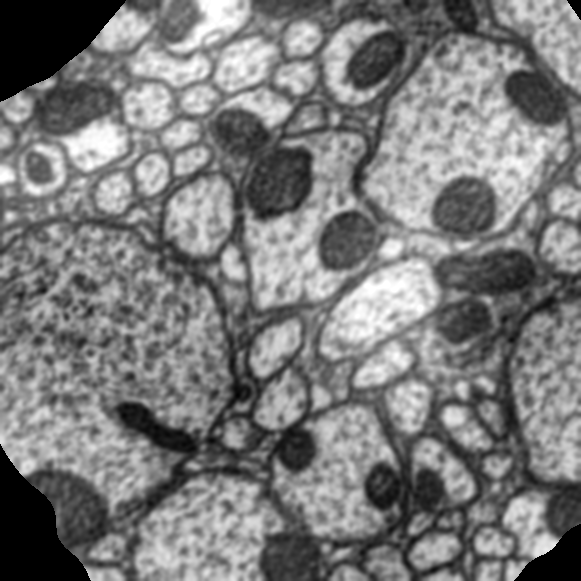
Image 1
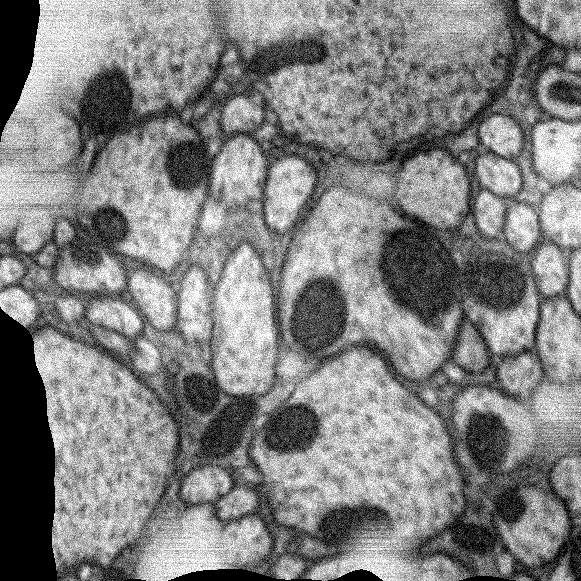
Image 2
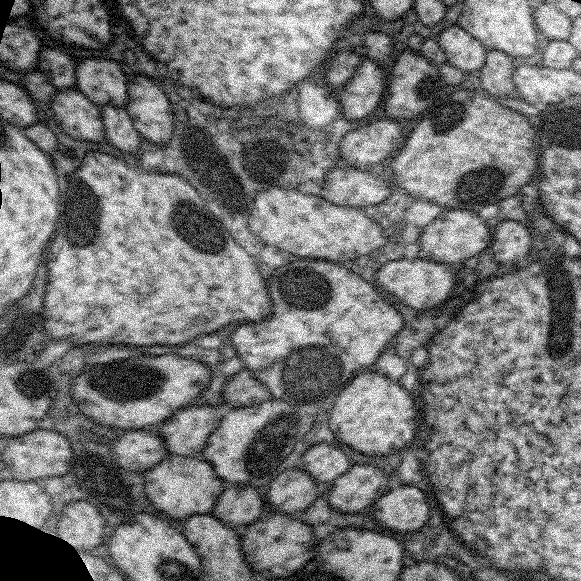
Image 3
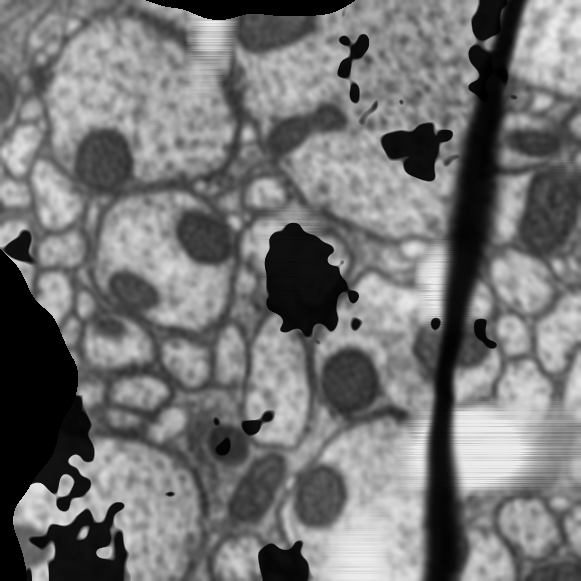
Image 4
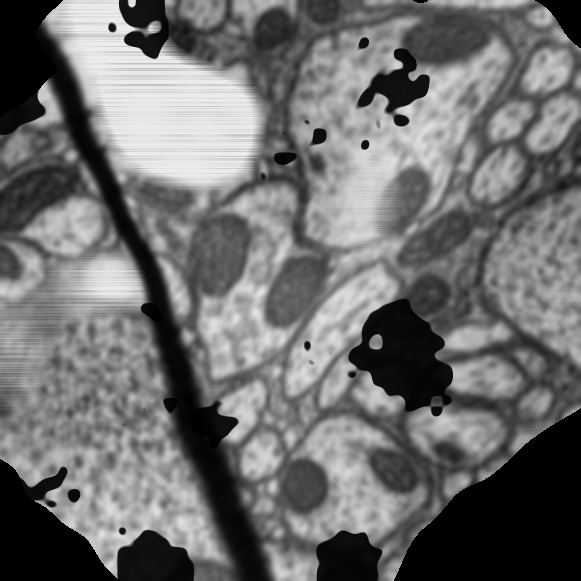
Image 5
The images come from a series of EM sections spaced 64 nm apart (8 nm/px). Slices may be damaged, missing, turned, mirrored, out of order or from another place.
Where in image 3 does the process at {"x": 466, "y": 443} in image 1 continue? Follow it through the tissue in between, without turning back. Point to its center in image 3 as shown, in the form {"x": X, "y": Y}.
{"x": 363, "y": 93}

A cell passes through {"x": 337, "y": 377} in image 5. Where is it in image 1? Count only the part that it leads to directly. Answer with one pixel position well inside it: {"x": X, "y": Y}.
{"x": 381, "y": 366}

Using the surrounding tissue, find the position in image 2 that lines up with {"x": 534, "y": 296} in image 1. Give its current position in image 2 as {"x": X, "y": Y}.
{"x": 188, "y": 448}

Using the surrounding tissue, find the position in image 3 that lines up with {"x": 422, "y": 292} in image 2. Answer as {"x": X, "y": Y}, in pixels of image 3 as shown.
{"x": 295, "y": 366}

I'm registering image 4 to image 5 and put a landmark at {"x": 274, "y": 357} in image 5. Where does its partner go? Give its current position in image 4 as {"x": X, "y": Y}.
{"x": 317, "y": 331}

